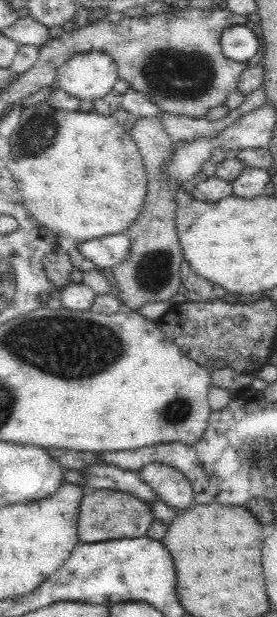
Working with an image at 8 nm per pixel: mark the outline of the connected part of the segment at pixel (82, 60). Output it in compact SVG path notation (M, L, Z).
M103 52L75 54L56 75L57 87L79 100L102 99L119 80L114 60Z

